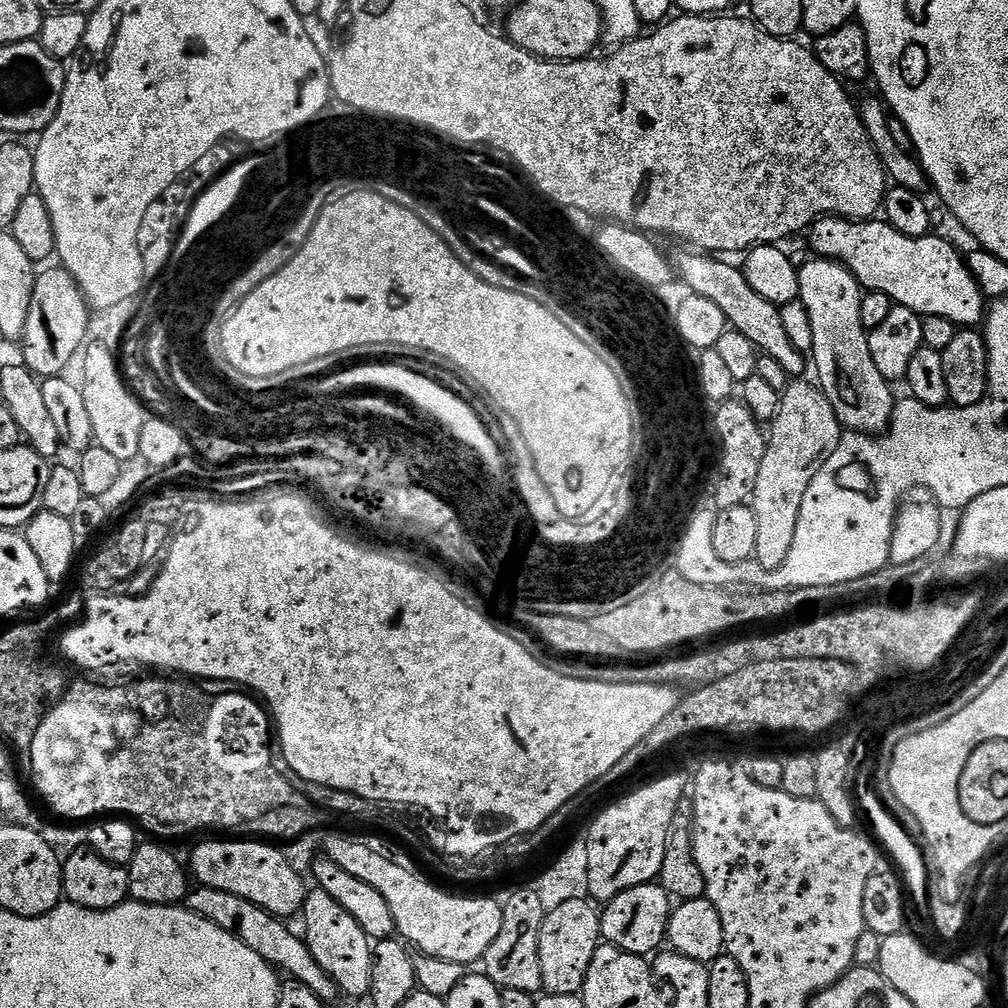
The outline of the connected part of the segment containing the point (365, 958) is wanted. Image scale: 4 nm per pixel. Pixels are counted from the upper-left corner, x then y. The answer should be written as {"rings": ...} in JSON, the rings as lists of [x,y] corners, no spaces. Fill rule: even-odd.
{"rings":[[[319,890],[309,891],[305,895],[303,916],[302,935],[318,966],[326,970],[326,974],[341,993],[344,991],[348,996],[367,997],[372,973],[373,945],[362,930],[362,926],[358,926],[358,922],[354,922],[354,918],[350,918],[350,914],[346,914],[346,910],[342,910],[342,906],[338,906],[338,902],[330,898],[330,894]]]}

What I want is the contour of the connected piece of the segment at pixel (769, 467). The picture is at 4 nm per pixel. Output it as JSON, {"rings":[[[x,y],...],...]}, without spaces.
{"rings":[[[804,378],[789,383],[780,398],[780,409],[771,422],[772,437],[767,437],[762,448],[761,469],[758,470],[758,482],[754,485],[750,507],[758,522],[758,546],[755,563],[761,564],[764,572],[772,572],[790,554],[790,542],[794,542],[794,530],[798,526],[798,510],[802,510],[802,498],[814,482],[814,474],[822,470],[824,460],[839,446],[842,439],[842,425],[837,419],[824,393],[815,383],[807,384]]]}

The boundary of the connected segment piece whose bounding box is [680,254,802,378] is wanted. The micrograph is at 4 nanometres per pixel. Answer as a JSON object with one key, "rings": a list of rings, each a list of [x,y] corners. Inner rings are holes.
{"rings":[[[708,254],[688,255],[692,256],[684,256],[680,260],[680,276],[688,287],[687,291],[694,296],[710,298],[710,302],[714,302],[714,306],[718,306],[718,310],[726,314],[729,325],[735,331],[744,334],[757,350],[773,359],[789,377],[799,377],[801,353],[785,338],[778,323],[777,309],[769,306],[761,296],[750,290],[743,271],[739,267],[731,268],[720,261],[723,259],[713,258]]]}

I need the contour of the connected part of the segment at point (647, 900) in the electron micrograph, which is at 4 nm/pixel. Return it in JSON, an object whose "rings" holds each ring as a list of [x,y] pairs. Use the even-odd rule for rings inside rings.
{"rings":[[[658,882],[622,890],[622,894],[605,903],[600,912],[600,934],[603,943],[612,944],[626,954],[645,958],[659,953],[668,934],[668,919],[672,916],[673,907],[672,897]]]}

